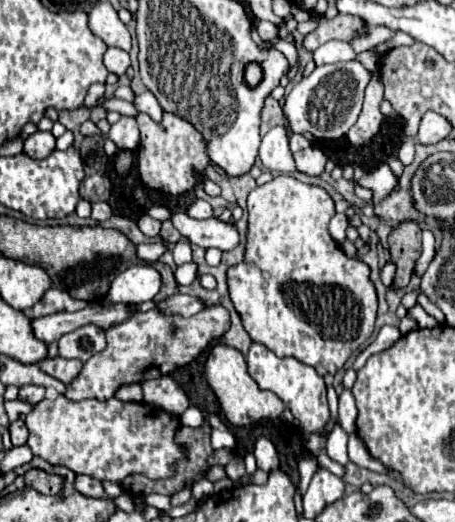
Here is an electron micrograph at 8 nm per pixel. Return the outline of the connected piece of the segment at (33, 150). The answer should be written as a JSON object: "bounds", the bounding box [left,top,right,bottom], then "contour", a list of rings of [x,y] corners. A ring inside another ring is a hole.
{"bounds":[25,132,55,160],"contour":[[[35,132],[25,140],[25,154],[35,160],[47,158],[55,150],[55,136],[51,132]]]}

